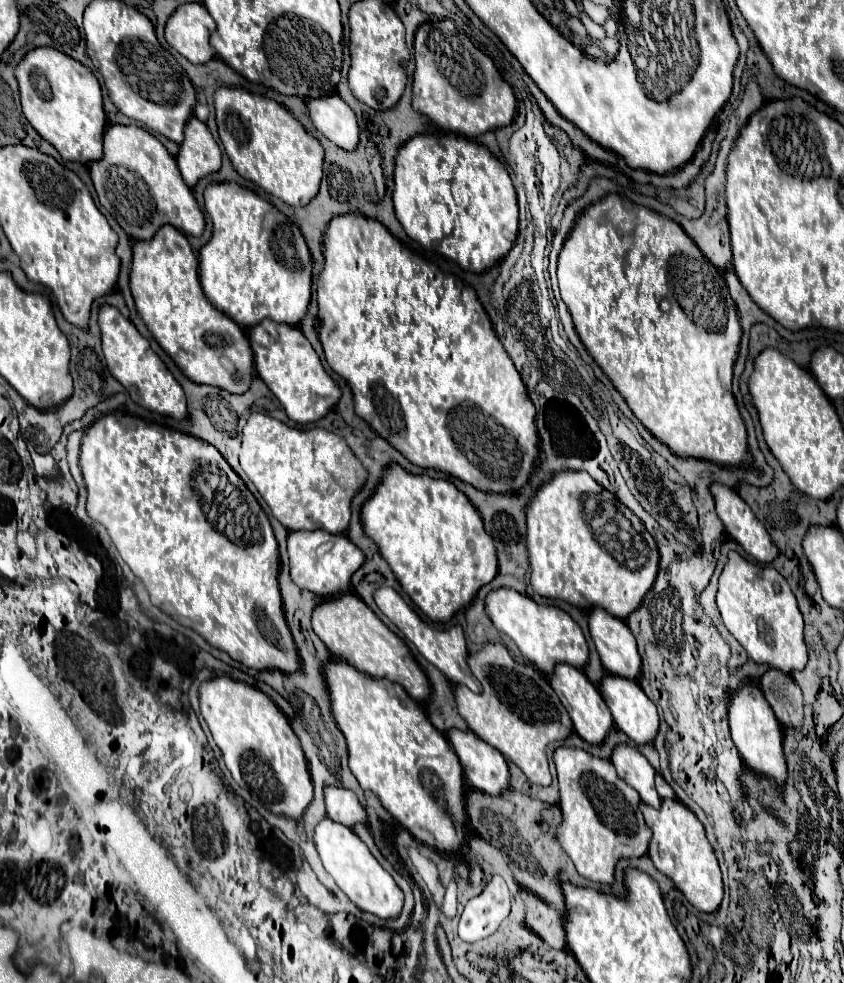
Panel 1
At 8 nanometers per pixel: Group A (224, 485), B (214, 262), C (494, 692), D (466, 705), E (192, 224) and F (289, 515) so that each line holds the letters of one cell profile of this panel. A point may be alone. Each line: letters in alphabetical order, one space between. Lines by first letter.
A
B
C D
E
F

